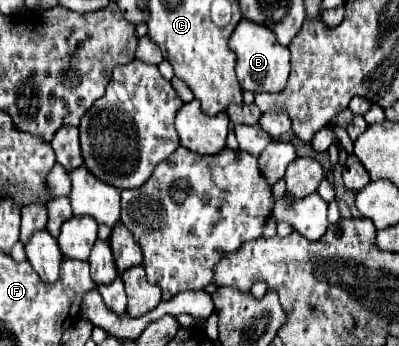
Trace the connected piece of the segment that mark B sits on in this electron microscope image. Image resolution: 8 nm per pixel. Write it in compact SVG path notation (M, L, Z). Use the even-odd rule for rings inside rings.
M241 20L229 38L229 48L237 56L235 72L243 90L249 92L281 92L289 78L289 48L281 46L275 34L251 20Z

